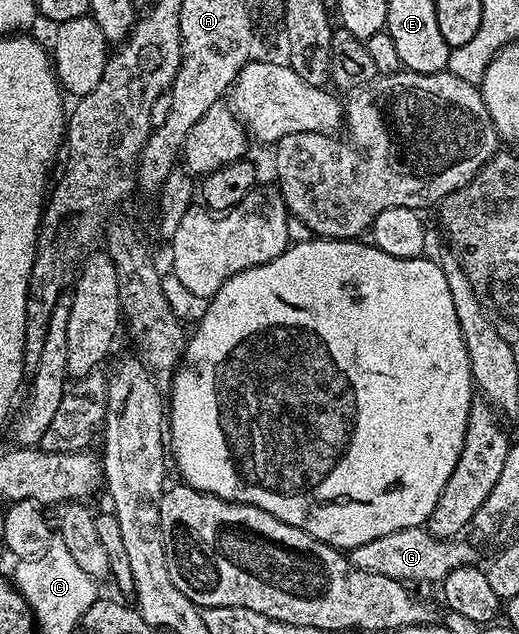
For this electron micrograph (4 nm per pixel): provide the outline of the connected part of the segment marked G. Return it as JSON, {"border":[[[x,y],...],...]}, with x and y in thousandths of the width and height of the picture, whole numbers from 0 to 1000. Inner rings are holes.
{"border":[[[800,830],[775,833],[767,839],[744,839],[744,845],[728,845],[728,852],[705,852],[705,858],[690,858],[682,866],[669,869],[669,877],[682,890],[682,896],[697,896],[697,902],[751,909],[780,921],[796,921],[794,918],[848,921],[875,896],[911,891],[908,858],[886,853],[838,849],[817,830]]]}

